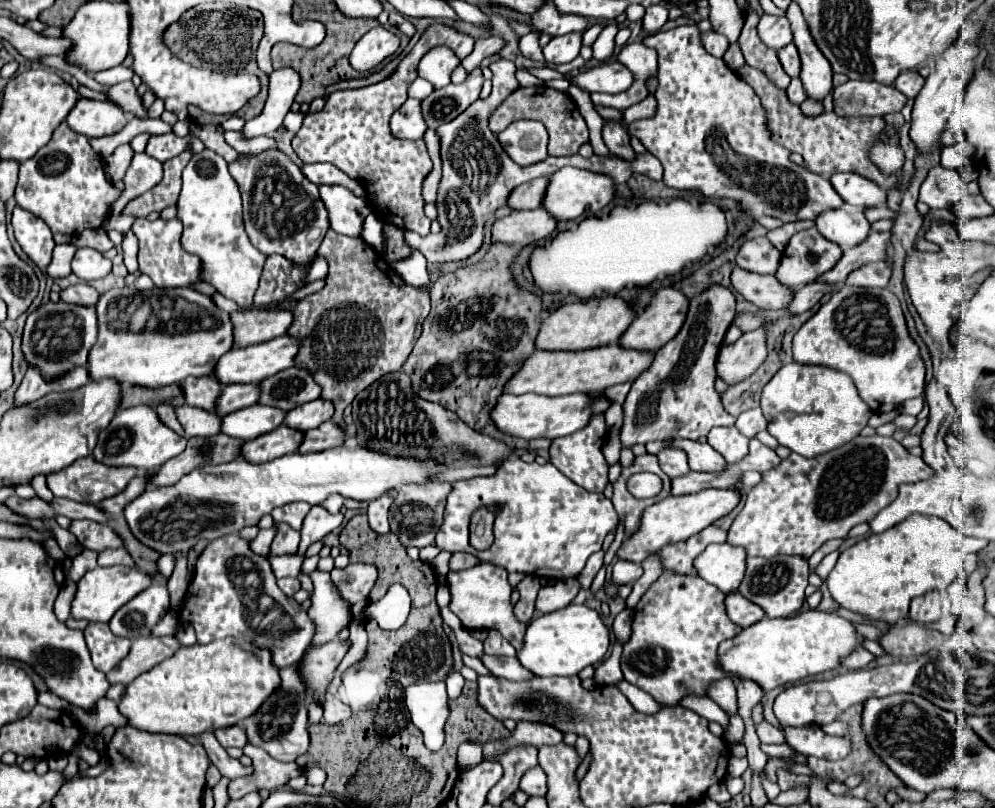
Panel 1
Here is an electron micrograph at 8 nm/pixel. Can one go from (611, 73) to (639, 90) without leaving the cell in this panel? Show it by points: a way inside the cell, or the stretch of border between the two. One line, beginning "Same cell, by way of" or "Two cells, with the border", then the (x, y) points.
Two cells, with the border (591, 93), (619, 94), (620, 92), (625, 92), (632, 85), (633, 75), (631, 75), (630, 70), (616, 60)

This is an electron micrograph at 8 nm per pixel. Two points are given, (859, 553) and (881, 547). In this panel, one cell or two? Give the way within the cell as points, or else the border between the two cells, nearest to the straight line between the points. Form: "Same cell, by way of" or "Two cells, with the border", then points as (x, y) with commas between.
Same cell, by way of (870, 554)

